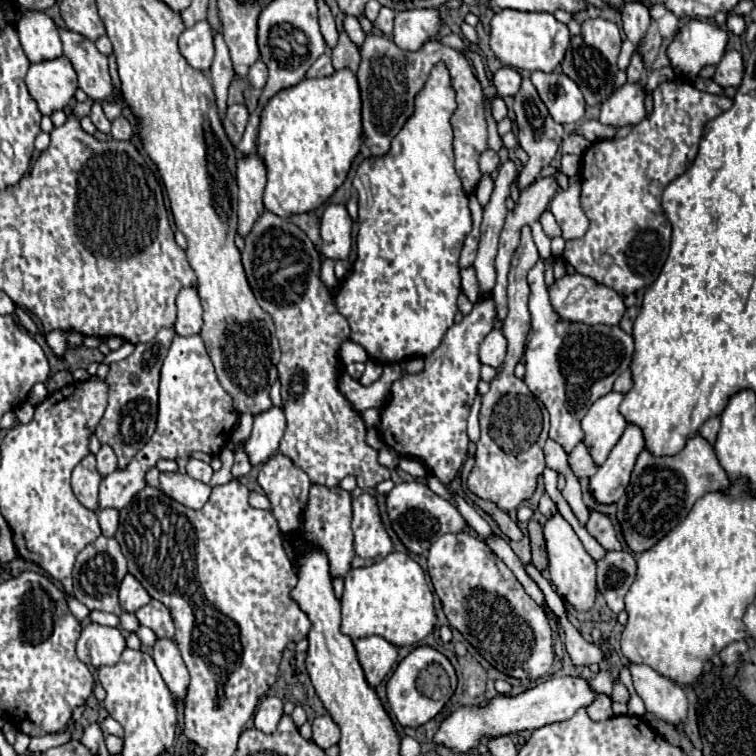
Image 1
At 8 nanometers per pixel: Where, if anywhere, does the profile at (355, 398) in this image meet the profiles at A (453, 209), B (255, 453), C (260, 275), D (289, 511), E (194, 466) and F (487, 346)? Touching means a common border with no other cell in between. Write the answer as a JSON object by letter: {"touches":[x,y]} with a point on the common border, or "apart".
{"A":{"touches":[390,362]},"B":"apart","C":{"touches":[344,395]},"D":"apart","E":"apart","F":"apart"}

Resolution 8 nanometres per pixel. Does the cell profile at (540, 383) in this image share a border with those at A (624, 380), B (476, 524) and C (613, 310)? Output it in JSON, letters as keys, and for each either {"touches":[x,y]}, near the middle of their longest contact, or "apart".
{"A":{"touches":[618,376]},"B":"apart","C":{"touches":[574,322]}}

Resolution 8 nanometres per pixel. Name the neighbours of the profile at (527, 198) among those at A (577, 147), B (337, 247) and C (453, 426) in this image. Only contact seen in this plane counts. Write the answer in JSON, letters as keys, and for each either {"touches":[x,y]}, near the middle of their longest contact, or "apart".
{"A":"apart","B":"apart","C":{"touches":[496,306]}}

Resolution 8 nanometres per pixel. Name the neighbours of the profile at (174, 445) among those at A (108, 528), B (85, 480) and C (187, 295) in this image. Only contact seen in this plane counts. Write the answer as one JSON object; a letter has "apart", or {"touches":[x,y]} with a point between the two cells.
{"A":{"touches":[110,508]},"B":{"touches":[97,494]},"C":{"touches":[188,335]}}

